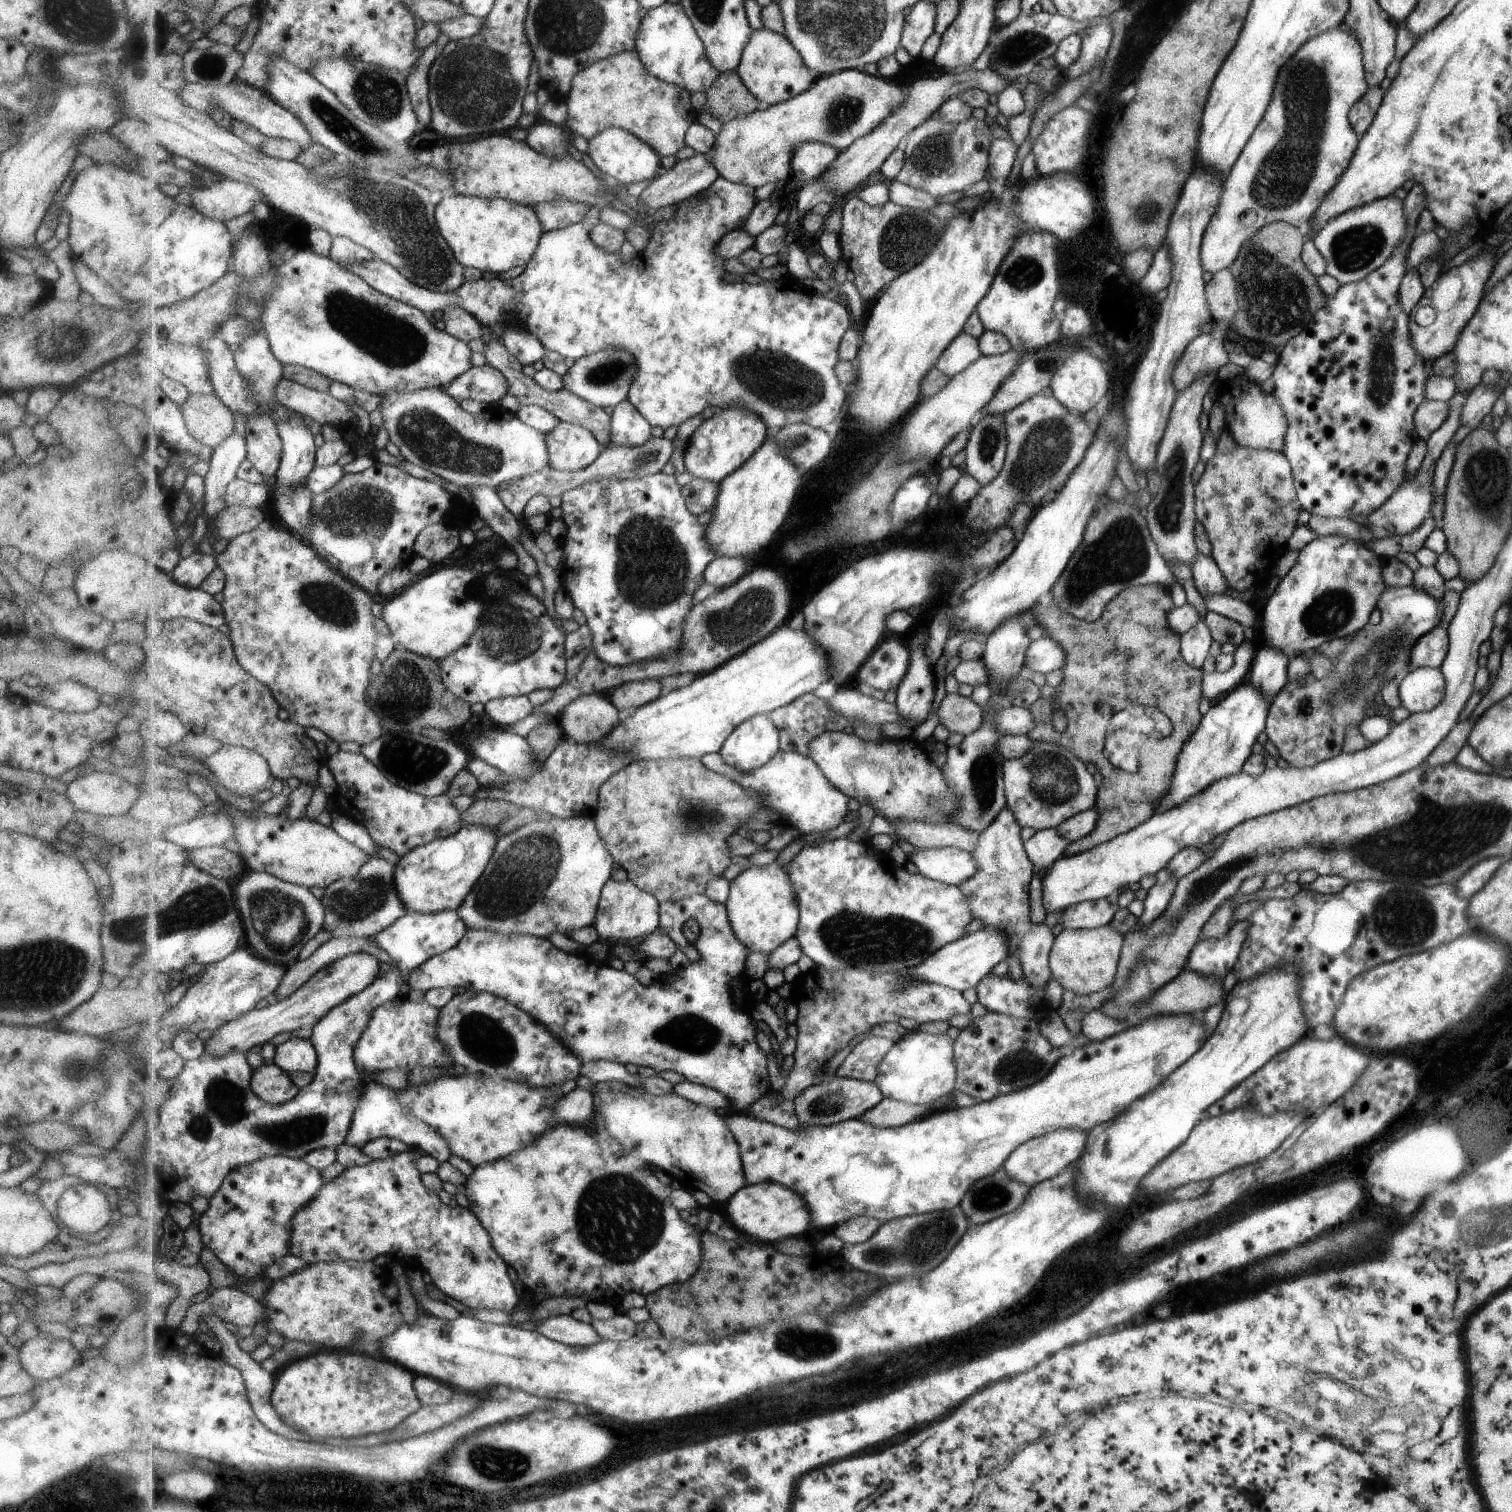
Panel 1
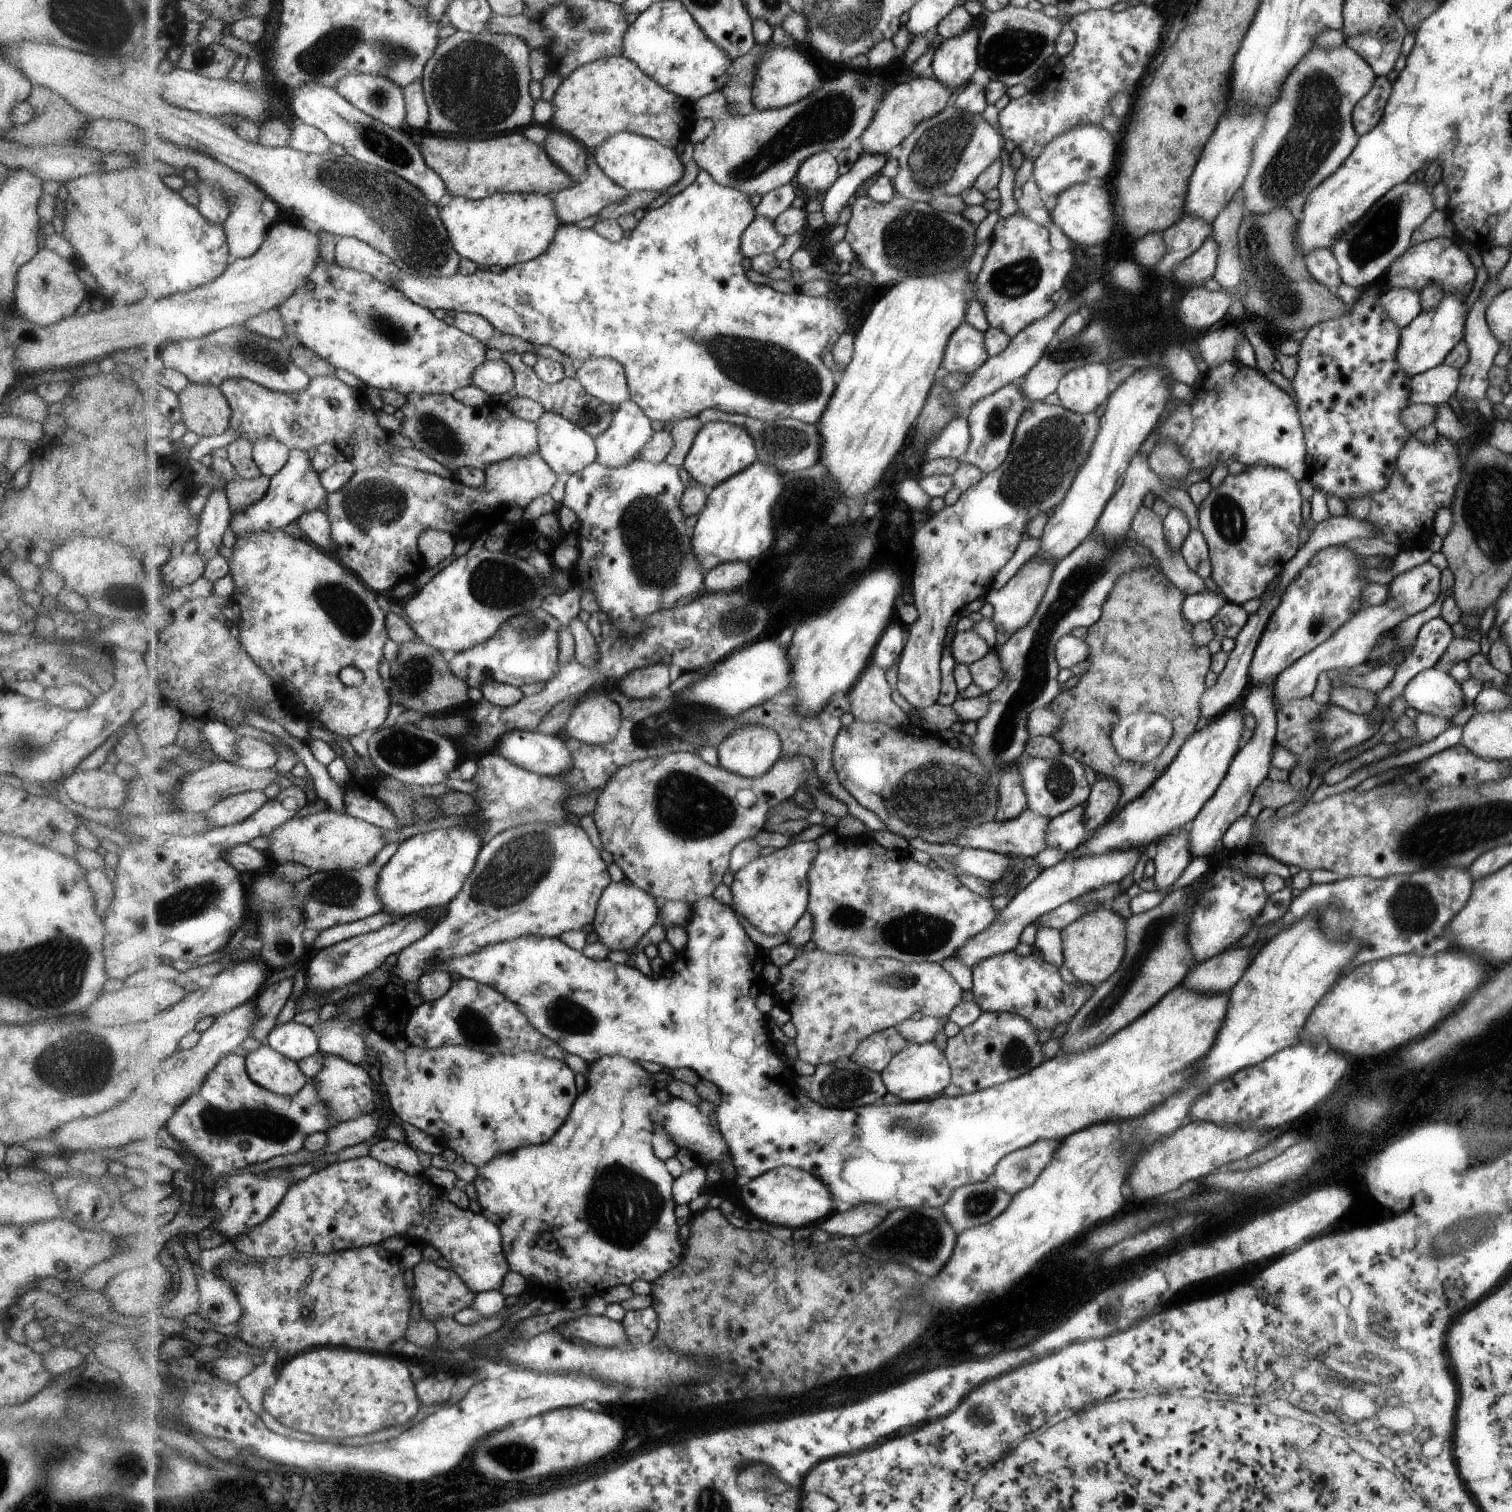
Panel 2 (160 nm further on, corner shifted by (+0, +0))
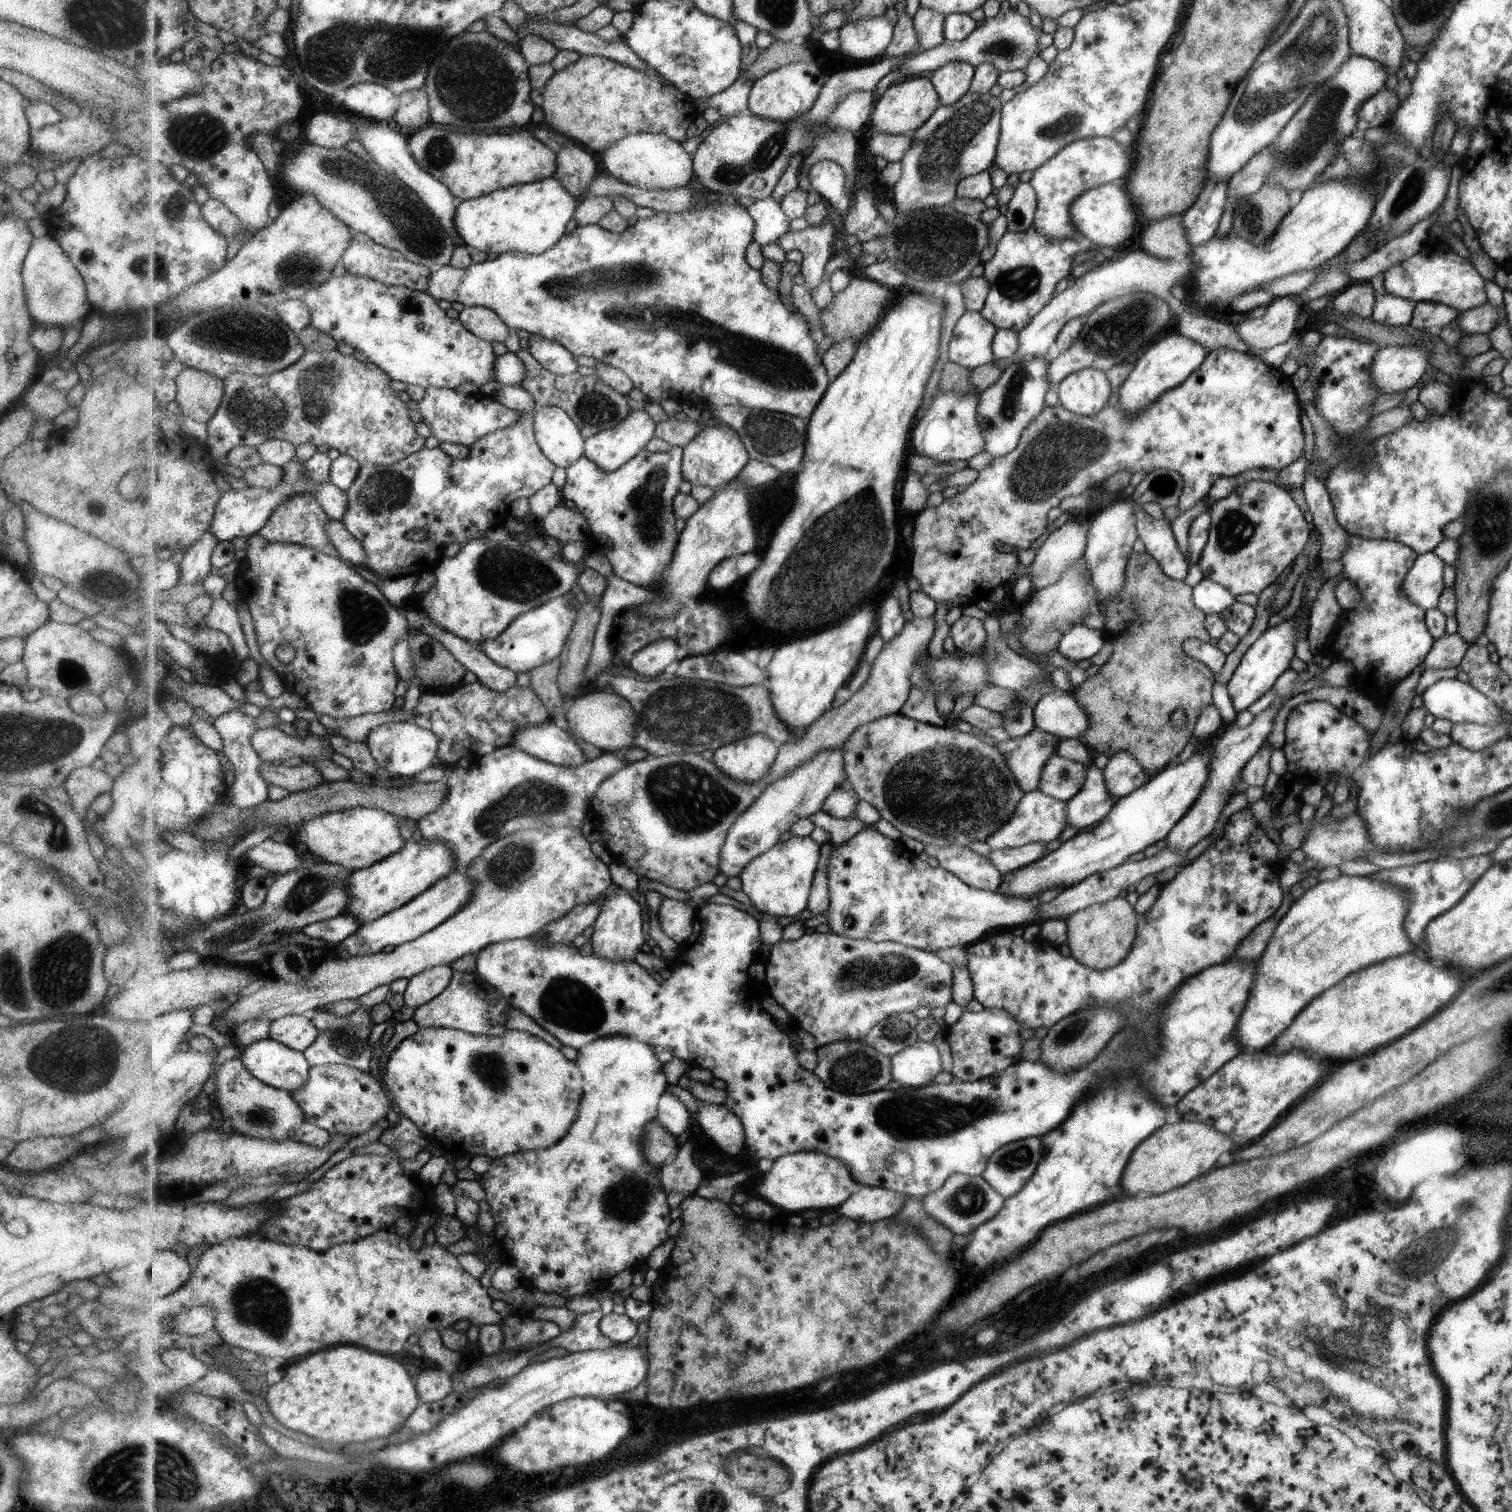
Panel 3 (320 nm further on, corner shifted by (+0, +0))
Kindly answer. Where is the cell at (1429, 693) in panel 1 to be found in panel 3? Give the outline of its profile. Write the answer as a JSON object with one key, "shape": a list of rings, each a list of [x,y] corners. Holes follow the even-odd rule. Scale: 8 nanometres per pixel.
{"shape":[[[1456,679],[1439,680],[1427,687],[1420,695],[1422,706],[1434,718],[1444,718],[1452,723],[1475,723],[1489,725],[1490,727],[1497,727],[1498,725],[1501,727],[1509,726],[1502,717],[1502,709],[1469,683],[1462,683]]]}

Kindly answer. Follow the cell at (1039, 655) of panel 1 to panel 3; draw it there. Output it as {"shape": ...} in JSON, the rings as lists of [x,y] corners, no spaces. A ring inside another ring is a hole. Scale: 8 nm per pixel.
{"shape":[[[1077,623],[1062,634],[1055,650],[1070,661],[1089,659],[1101,648],[1105,634],[1101,629],[1087,628]]]}

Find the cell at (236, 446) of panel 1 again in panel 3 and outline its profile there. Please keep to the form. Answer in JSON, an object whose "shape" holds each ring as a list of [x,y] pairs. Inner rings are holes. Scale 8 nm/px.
{"shape":[[[211,532],[203,535],[187,552],[179,556],[182,585],[201,584],[211,574],[212,556],[220,540]]]}

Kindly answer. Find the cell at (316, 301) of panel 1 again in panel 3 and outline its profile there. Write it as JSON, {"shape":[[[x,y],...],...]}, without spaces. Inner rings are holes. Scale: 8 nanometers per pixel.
{"shape":[[[346,272],[343,276],[333,276],[321,286],[307,291],[307,294],[303,296],[302,299],[307,303],[307,306],[311,311],[311,325],[315,325],[319,330],[328,332],[332,337],[336,338],[337,342],[343,340],[345,343],[348,343],[353,350],[359,350],[364,359],[373,361],[376,365],[379,365],[393,380],[399,380],[408,385],[417,384],[425,389],[429,387],[454,389],[457,388],[457,386],[461,386],[463,382],[472,382],[477,386],[483,386],[483,384],[487,384],[489,380],[495,380],[496,378],[496,363],[498,362],[498,355],[495,354],[495,350],[493,350],[492,342],[472,333],[459,319],[451,319],[450,316],[447,316],[447,312],[441,309],[438,300],[430,292],[416,291],[415,289],[404,286],[386,285],[369,277],[362,277]]]}

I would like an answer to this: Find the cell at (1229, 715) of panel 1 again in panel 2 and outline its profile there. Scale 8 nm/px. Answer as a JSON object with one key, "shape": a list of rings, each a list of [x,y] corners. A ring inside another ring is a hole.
{"shape":[[[1227,708],[1217,718],[1207,721],[1205,726],[1194,731],[1186,743],[1179,748],[1174,761],[1151,784],[1141,796],[1131,800],[1113,818],[1108,819],[1093,832],[1086,834],[1070,856],[1095,856],[1111,850],[1137,848],[1139,844],[1149,844],[1159,836],[1165,836],[1173,828],[1188,824],[1202,810],[1203,804],[1211,799],[1226,776],[1234,757],[1238,754],[1238,741],[1243,732],[1243,710]]]}

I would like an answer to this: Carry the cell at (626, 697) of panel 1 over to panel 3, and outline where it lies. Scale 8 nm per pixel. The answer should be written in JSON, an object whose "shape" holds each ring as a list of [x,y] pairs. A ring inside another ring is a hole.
{"shape":[[[663,638],[644,646],[629,664],[643,676],[653,677],[661,674],[671,662],[680,661],[685,657],[685,650],[673,638]]]}

